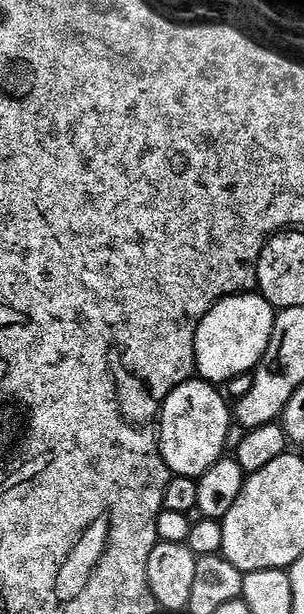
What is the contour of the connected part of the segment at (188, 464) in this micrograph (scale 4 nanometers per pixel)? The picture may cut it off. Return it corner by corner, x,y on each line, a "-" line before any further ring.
192,380
173,388
164,400
157,419
157,437
159,454
172,475
198,480
224,457
223,449
233,427
233,410
228,399
215,390
210,382

